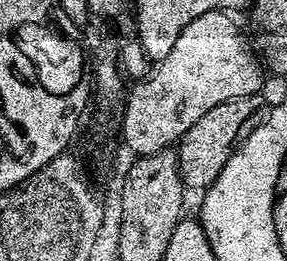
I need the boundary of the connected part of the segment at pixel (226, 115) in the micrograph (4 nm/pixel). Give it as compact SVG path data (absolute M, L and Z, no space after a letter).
M260 96L230 99L229 102L218 103L194 123L178 142L178 160L180 163L180 179L189 190L203 191L209 189L218 179L222 167L226 167L226 159L245 141L266 116L266 106Z

